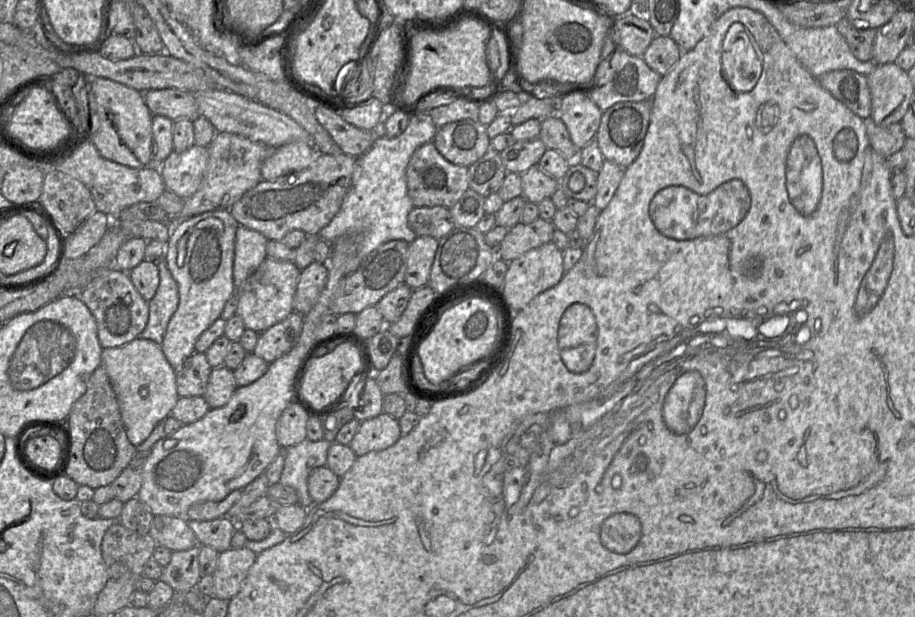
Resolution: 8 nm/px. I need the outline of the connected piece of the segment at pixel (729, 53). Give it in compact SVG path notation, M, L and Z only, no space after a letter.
M745 31L730 34L723 44L722 66L729 86L737 92L750 92L757 84L762 63L758 59Z

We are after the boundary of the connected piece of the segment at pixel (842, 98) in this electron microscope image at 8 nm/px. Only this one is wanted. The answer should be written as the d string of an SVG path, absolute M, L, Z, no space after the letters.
M843 69L815 77L820 86L861 119L871 116L871 94L867 76Z

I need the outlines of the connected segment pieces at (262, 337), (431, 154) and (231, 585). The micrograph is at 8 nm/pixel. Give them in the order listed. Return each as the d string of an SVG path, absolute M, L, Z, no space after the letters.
M292 312L282 321L259 333L253 354L272 363L293 348L301 335L302 327L303 315Z
M433 142L418 147L411 155L406 168L408 195L414 207L452 207L469 189L468 167L453 164L436 149Z
M246 547L229 548L219 553L213 572L214 597L230 600L240 590L257 554Z

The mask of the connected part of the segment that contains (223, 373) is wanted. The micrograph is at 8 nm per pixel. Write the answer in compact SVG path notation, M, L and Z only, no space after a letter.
M226 366L213 368L203 397L210 409L225 406L237 389L234 373Z

